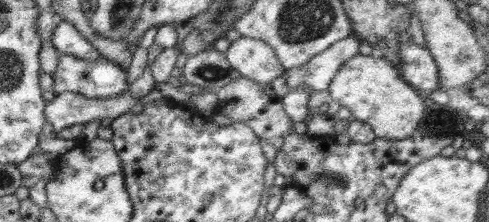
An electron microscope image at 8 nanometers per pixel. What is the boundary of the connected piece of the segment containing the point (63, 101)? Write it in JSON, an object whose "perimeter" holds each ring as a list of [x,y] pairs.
{"perimeter":[[[153,88],[145,98],[135,98],[127,91],[109,99],[91,99],[67,90],[47,101],[43,114],[53,125],[53,131],[58,132],[71,125],[83,125],[105,117],[115,120],[116,117],[129,113],[137,105],[151,104],[160,99],[163,99],[163,95],[157,88]]]}

